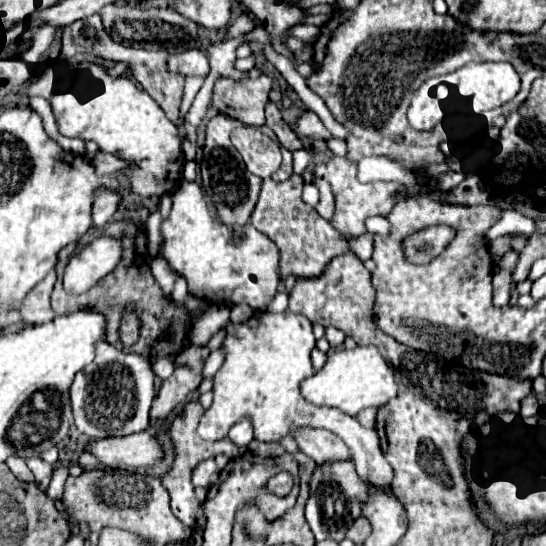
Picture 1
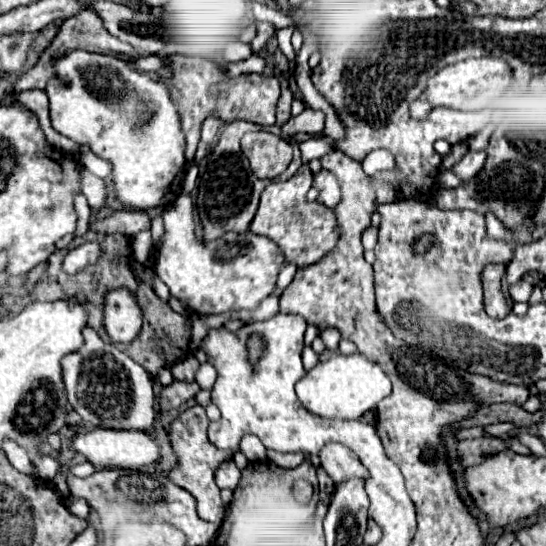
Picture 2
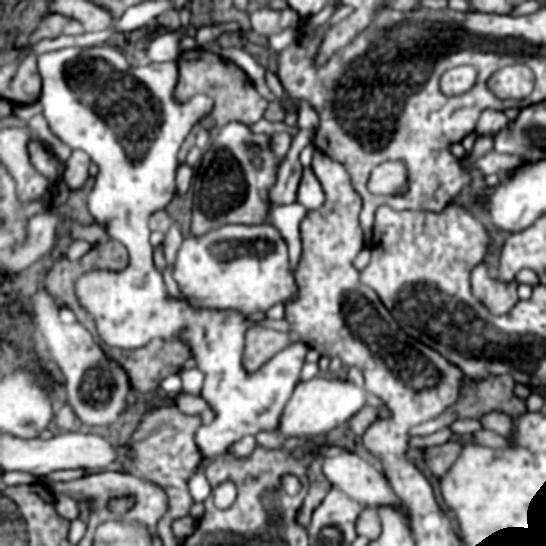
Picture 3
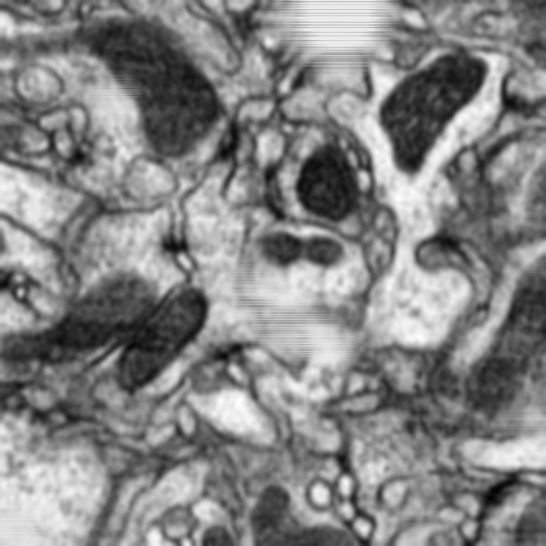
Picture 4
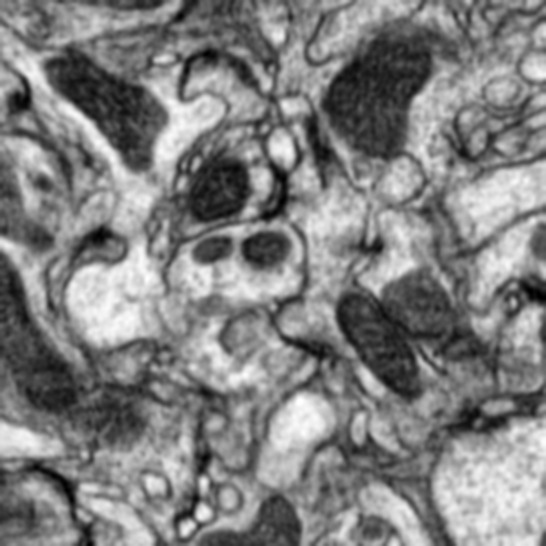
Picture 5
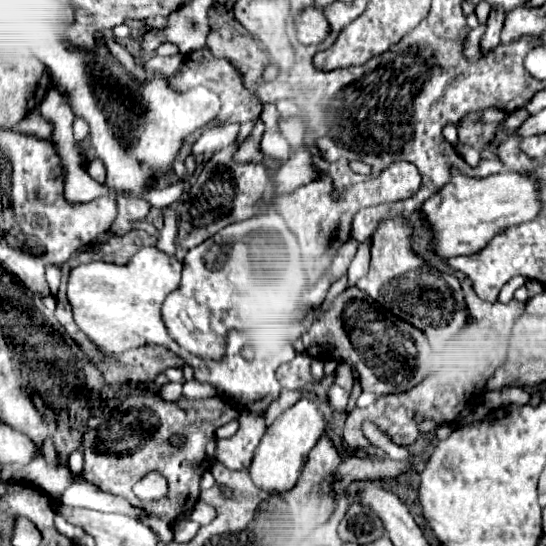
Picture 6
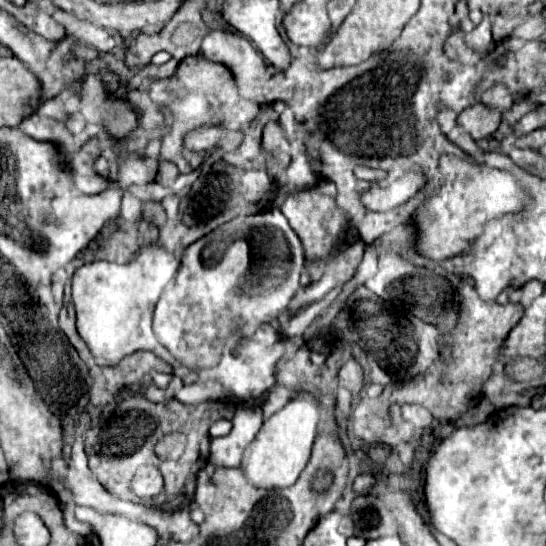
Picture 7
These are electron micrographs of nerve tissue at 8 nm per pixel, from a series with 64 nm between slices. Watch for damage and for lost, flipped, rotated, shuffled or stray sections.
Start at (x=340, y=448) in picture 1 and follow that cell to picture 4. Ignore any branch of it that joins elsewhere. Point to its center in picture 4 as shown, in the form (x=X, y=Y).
(x=179, y=485)

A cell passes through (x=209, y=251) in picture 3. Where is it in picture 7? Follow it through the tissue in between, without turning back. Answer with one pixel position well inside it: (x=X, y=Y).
(x=208, y=299)

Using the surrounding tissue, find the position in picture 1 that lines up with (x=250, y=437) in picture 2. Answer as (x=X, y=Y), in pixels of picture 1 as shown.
(x=237, y=430)

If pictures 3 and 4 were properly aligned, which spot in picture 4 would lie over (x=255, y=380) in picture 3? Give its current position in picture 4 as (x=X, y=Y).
(x=290, y=380)

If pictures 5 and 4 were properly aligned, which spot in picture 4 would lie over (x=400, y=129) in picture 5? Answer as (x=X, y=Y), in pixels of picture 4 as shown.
(x=145, y=132)

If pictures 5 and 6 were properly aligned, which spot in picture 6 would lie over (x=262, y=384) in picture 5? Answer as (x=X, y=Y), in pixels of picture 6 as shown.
(x=274, y=394)

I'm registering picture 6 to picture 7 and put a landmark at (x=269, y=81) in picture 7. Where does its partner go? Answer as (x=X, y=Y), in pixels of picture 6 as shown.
(x=274, y=80)

